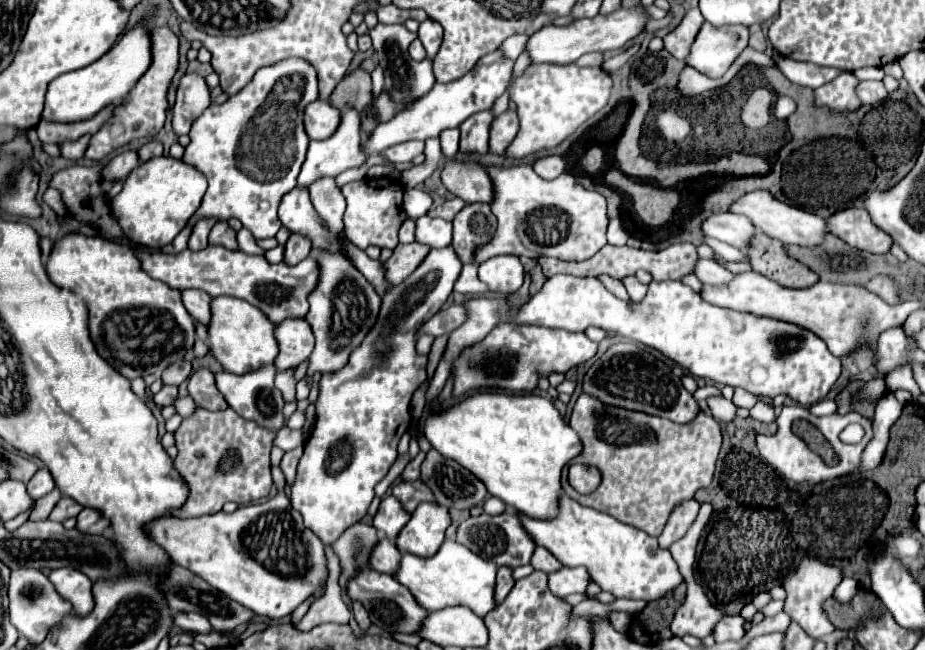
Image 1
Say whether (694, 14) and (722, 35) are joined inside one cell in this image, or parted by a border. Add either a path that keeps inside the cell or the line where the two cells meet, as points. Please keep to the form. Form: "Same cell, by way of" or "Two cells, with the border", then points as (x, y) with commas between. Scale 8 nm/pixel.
Two cells, with the border (684, 61), (687, 53), (690, 53), (690, 46), (696, 34), (698, 34), (698, 30), (705, 21)

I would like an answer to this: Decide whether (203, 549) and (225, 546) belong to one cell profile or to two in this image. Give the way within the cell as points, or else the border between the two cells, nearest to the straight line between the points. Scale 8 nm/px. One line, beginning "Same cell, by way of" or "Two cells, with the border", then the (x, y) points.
Same cell, by way of (214, 546)

